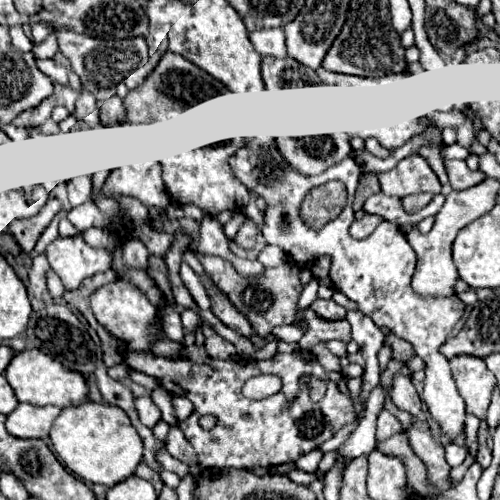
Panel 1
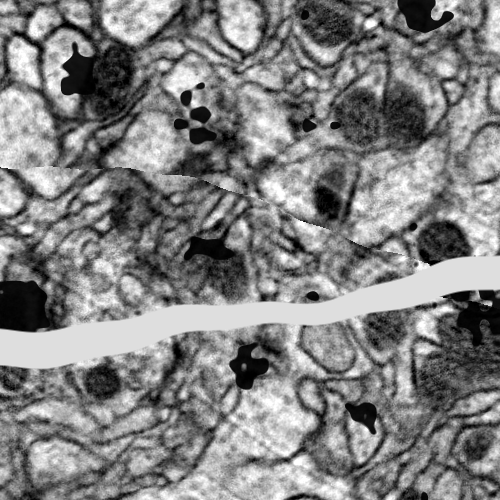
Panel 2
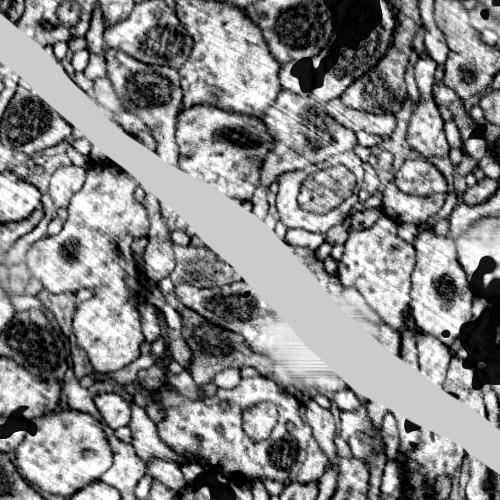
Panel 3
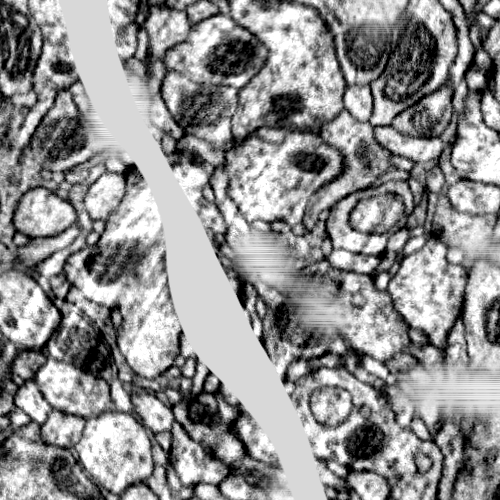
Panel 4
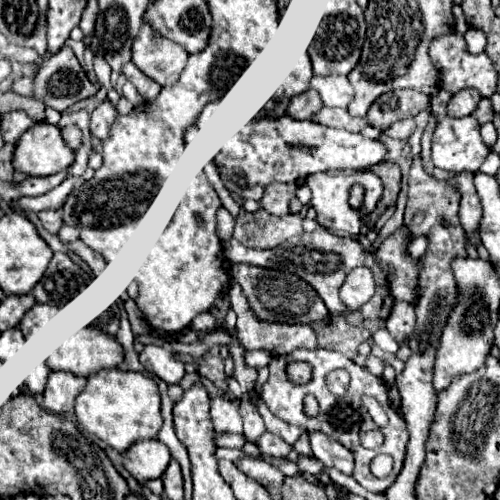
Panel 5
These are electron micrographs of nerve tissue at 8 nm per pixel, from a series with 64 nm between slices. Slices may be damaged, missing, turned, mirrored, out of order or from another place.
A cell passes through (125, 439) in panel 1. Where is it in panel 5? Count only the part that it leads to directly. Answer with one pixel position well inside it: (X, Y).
(121, 407)

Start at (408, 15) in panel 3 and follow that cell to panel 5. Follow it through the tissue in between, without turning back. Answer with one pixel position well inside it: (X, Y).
(400, 104)

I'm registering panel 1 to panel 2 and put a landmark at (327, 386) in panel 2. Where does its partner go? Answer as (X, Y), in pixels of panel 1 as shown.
(358, 210)

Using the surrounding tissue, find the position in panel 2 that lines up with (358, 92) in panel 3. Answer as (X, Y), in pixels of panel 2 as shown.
(428, 352)

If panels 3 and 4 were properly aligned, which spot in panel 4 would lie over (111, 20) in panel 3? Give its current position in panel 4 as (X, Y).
(163, 40)

